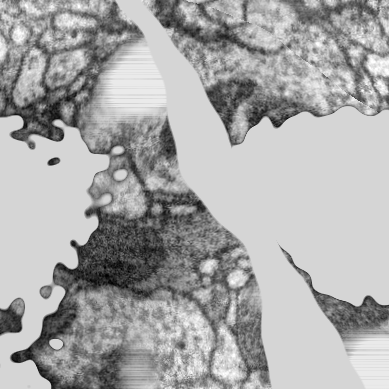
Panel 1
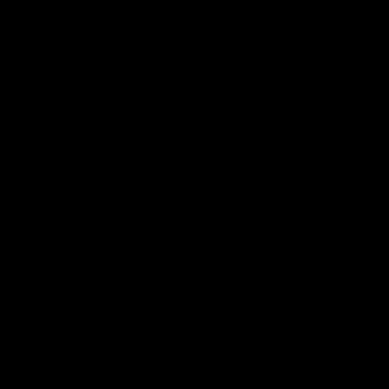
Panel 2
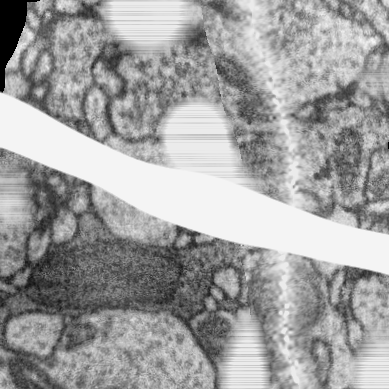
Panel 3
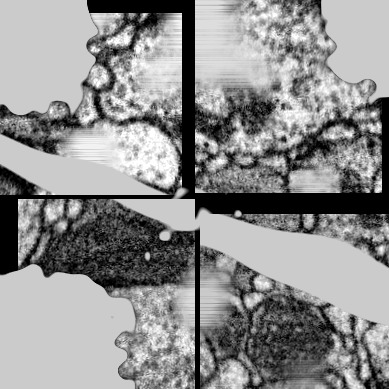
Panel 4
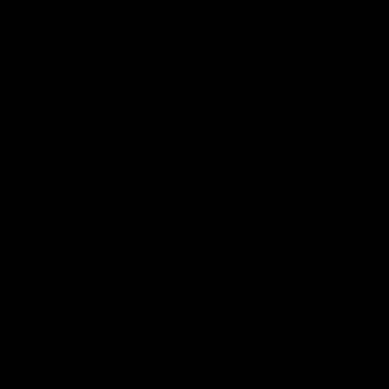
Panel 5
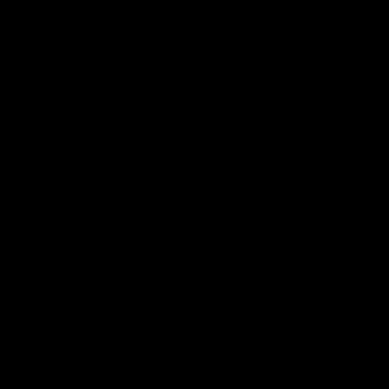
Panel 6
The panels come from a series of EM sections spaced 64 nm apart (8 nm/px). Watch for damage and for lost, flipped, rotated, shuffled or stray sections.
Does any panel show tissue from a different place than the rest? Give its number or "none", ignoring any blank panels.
none

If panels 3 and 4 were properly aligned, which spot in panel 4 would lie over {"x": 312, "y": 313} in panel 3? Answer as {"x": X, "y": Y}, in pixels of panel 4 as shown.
{"x": 326, "y": 349}

